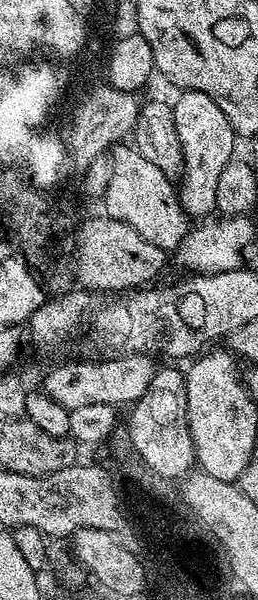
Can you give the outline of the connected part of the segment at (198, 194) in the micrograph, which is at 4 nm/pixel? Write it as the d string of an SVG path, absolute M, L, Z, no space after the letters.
M182 90L176 96L177 102L172 103L175 132L179 132L179 148L183 148L183 168L179 175L181 207L190 219L205 220L217 209L215 191L223 168L235 156L235 132L227 116L223 116L223 108L219 108L219 104L211 100L211 96L194 90Z

